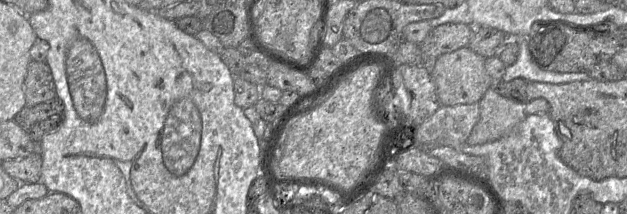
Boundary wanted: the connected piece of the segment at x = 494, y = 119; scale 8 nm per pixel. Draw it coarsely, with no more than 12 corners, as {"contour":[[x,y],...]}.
{"contour":[[495,90],[479,101],[466,143],[509,134],[527,116],[550,112],[546,99],[512,100]]}

